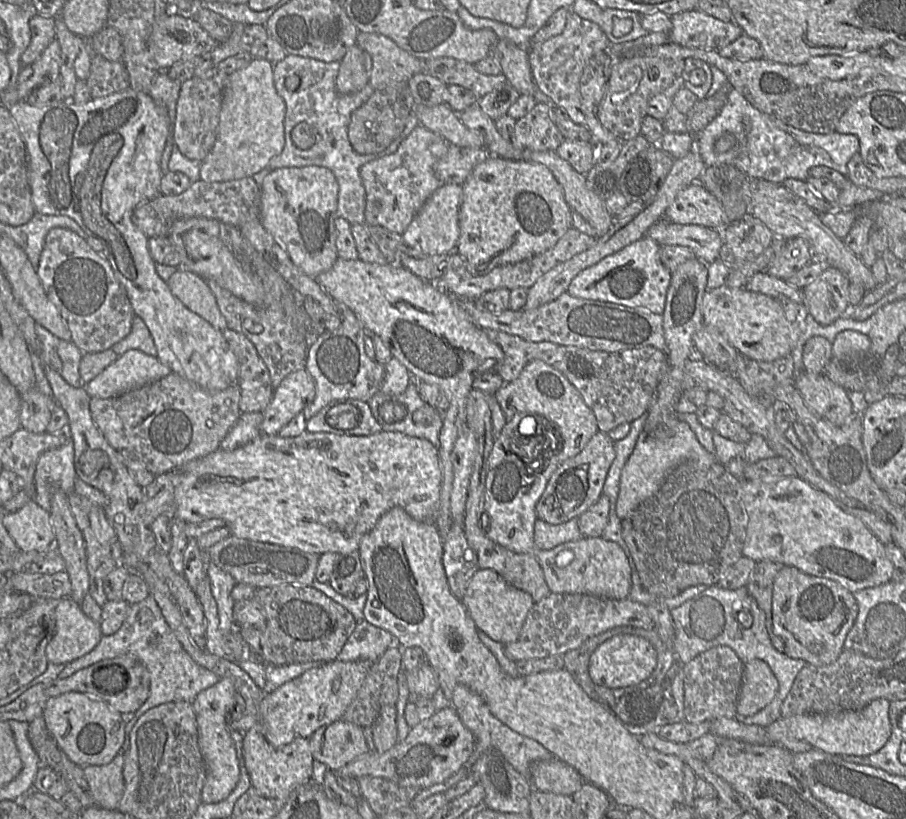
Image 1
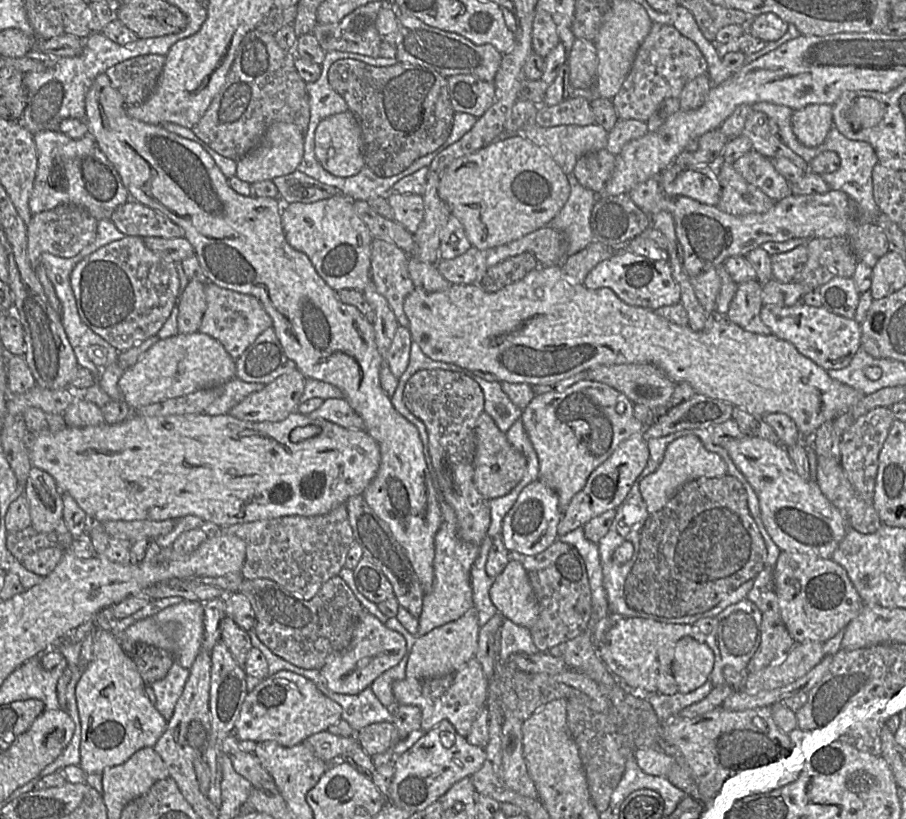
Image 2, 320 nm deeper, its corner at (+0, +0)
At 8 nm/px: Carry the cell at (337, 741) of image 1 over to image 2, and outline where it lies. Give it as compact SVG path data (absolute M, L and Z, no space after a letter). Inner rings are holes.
M328 730L314 734L302 743L308 744L324 762L334 758L342 758L346 752L359 746L355 736L340 737L331 734Z

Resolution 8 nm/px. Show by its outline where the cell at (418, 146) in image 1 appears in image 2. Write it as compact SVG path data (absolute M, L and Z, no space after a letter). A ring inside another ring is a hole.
M391 193L387 200L393 210L393 220L414 234L424 216L423 196L412 193Z

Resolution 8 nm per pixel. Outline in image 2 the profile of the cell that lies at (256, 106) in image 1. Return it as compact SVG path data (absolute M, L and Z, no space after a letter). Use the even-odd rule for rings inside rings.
M276 122L268 127L259 145L237 161L235 176L249 184L273 180L296 171L303 154L304 133L292 123Z

